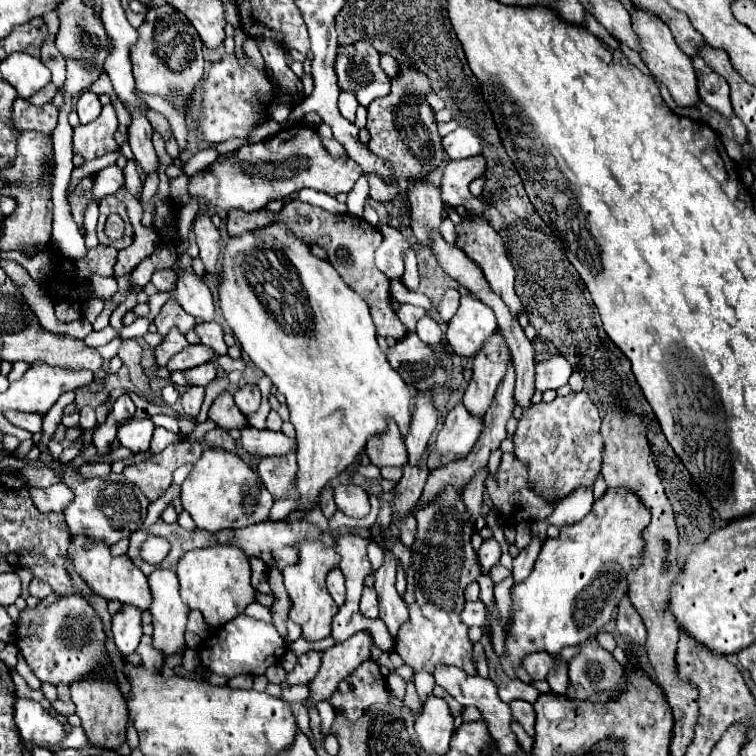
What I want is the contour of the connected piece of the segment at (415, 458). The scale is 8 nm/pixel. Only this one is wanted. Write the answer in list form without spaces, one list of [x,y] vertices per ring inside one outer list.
[[[418,393],[414,417],[412,417],[412,429],[406,437],[406,447],[410,449],[410,465],[418,465],[424,451],[430,445],[432,433],[438,423],[438,413],[434,409],[432,393]]]

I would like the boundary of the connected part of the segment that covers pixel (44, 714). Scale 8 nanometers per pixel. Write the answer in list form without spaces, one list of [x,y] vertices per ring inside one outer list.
[[[16,697],[14,721],[26,743],[48,749],[66,739],[66,725],[60,723],[52,713],[48,713],[38,701]]]

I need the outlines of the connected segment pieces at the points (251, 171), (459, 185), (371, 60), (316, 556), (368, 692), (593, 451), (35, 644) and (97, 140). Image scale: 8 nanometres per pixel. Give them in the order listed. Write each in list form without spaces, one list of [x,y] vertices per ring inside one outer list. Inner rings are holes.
[[[308,125],[282,129],[280,133],[266,139],[266,143],[260,141],[254,145],[242,145],[240,149],[232,151],[222,163],[214,161],[206,169],[194,173],[188,179],[188,193],[190,193],[190,199],[198,201],[200,211],[192,223],[192,231],[200,247],[200,259],[206,267],[206,275],[218,273],[218,259],[222,253],[222,235],[212,225],[212,215],[216,215],[218,211],[222,209],[258,211],[258,209],[264,209],[270,201],[286,199],[292,193],[302,191],[306,187],[322,191],[330,197],[336,197],[338,193],[348,193],[360,175],[362,175],[362,169],[356,161],[334,159],[322,147],[322,141],[316,129]]]
[[[476,155],[464,161],[448,161],[444,177],[442,177],[442,201],[452,207],[466,207],[466,211],[474,215],[483,215],[496,231],[503,226],[504,218],[494,206],[486,205],[479,197],[468,191],[470,181],[482,177],[486,173],[484,155]]]
[[[368,41],[338,47],[336,61],[338,87],[354,91],[360,105],[368,107],[374,99],[388,95],[390,79],[380,67],[380,55]]]
[[[304,539],[298,543],[298,561],[294,565],[288,565],[282,575],[284,575],[284,585],[286,591],[292,599],[292,609],[290,609],[290,619],[302,625],[302,637],[310,641],[324,639],[332,633],[332,619],[338,613],[338,605],[332,601],[328,589],[326,589],[326,575],[338,567],[340,555],[336,553],[334,547],[328,547],[324,541],[310,541]]]
[[[368,659],[358,669],[354,669],[354,673],[342,679],[338,689],[326,701],[338,711],[338,715],[356,723],[372,705],[388,703],[388,699],[390,693],[378,663]]]
[[[584,391],[556,397],[552,403],[536,403],[522,415],[514,435],[514,455],[528,469],[528,481],[544,501],[558,503],[580,487],[594,487],[604,453],[600,423],[600,413]]]
[[[72,595],[72,597],[64,597],[58,603],[52,603],[48,607],[44,605],[36,605],[34,609],[24,609],[20,613],[20,621],[16,625],[16,645],[22,651],[28,667],[32,669],[32,673],[42,681],[42,683],[72,683],[78,681],[82,677],[86,677],[88,673],[98,671],[104,661],[106,661],[106,645],[104,645],[104,631],[102,631],[102,621],[96,615],[96,611],[80,597]]]
[[[104,105],[98,119],[88,125],[74,127],[74,153],[80,153],[84,159],[94,159],[104,153],[118,151],[120,145],[114,139],[116,129],[116,111],[112,105]]]

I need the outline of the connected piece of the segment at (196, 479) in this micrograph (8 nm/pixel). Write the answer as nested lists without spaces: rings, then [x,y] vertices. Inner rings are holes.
[[[206,449],[194,465],[188,479],[182,483],[182,507],[192,515],[196,527],[206,531],[238,529],[264,521],[270,515],[274,497],[264,487],[258,473],[248,461],[230,451]]]

